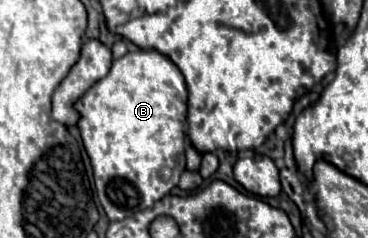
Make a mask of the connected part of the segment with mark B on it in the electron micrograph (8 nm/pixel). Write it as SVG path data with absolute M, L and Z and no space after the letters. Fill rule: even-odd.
M137 49L137 51L131 51L127 55L123 55L121 59L115 59L113 65L111 65L111 71L99 79L77 103L75 103L75 109L79 111L81 119L79 119L79 131L81 131L81 137L83 137L83 145L85 145L85 151L91 159L91 165L93 165L93 177L95 177L95 187L97 187L97 197L99 197L99 203L101 207L105 209L107 217L111 221L119 221L119 219L125 219L127 215L133 215L135 211L145 211L149 207L153 207L159 199L163 199L177 183L179 183L179 177L181 173L185 171L185 115L187 115L187 85L185 85L185 79L181 75L181 71L175 67L175 63L161 55L159 51L143 51L143 49ZM163 167L169 167L171 169L171 177L169 179L161 179L159 177L159 171Z

